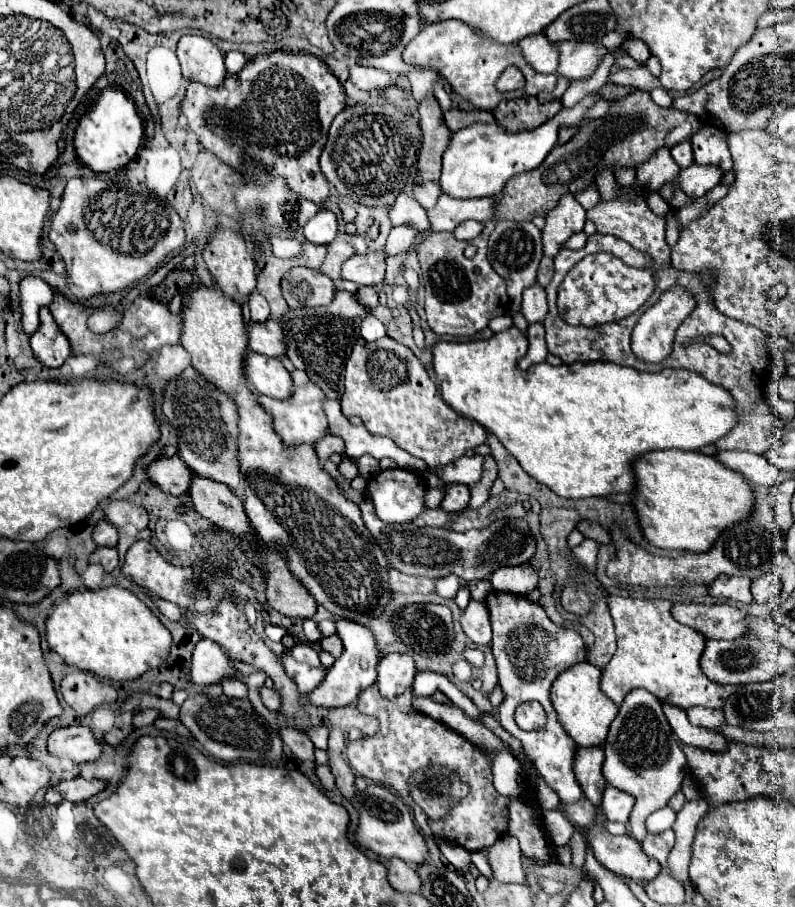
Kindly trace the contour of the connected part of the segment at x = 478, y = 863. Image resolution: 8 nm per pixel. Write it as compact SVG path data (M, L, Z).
M472 852L470 858L472 858L474 866L476 866L486 878L492 880L492 870L490 870L490 866L488 866L488 862L486 862L486 854L484 854L484 852L480 852L480 854L478 854L478 852Z

